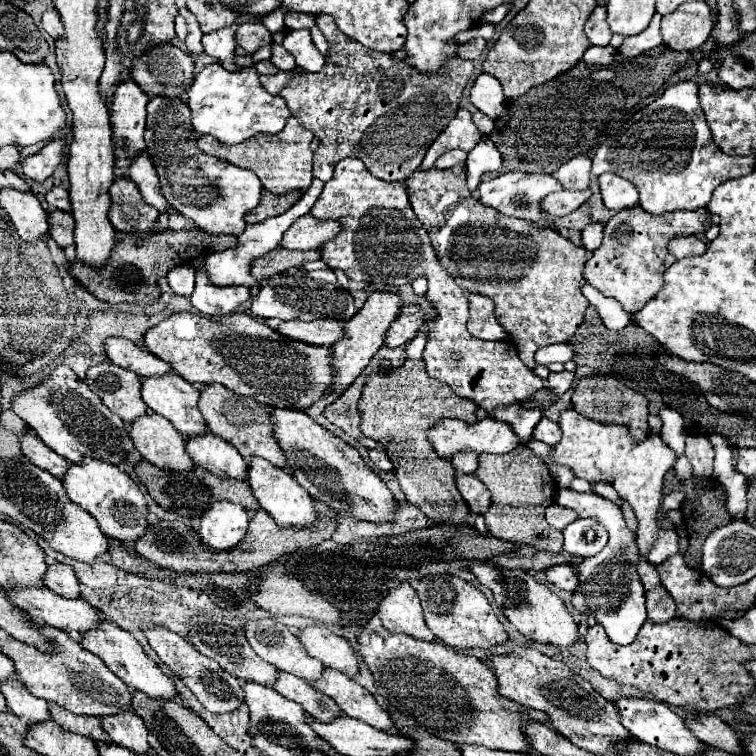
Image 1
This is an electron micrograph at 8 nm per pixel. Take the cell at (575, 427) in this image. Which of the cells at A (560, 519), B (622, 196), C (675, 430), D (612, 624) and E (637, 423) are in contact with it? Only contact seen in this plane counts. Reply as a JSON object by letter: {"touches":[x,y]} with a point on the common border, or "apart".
{"A":"apart","B":"apart","C":{"touches":[668,445]},"D":{"touches":[637,545]},"E":{"touches":[610,423]}}

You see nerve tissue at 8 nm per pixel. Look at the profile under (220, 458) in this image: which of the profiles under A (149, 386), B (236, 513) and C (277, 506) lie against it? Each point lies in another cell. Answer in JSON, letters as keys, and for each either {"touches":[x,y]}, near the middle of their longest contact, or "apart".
{"A":{"touches":[197,436]},"B":"apart","C":{"touches":[247,469]}}

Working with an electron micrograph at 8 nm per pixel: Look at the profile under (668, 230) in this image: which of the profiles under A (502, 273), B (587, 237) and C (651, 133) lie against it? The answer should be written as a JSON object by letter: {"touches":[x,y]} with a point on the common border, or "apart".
{"A":{"touches":[583,269]},"B":{"touches":[601,240]},"C":{"touches":[670,211]}}

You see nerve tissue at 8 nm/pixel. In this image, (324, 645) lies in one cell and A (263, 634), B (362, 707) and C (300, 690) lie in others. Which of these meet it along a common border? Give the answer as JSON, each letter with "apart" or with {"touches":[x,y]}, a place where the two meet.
{"A":{"touches":[307,652]},"B":{"touches":[341,672]},"C":"apart"}

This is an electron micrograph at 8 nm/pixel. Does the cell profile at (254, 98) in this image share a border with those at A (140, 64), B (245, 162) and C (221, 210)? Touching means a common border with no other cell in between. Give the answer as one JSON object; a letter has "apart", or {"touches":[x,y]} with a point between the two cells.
{"A":{"touches":[192,81]},"B":{"touches":[247,138]},"C":{"touches":[192,125]}}

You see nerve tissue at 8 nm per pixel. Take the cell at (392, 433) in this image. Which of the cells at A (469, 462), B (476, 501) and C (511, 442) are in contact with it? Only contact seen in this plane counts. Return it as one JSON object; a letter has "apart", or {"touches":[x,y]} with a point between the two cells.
{"A":{"touches":[452,467]},"B":{"touches":[461,494]},"C":{"touches":[434,423]}}

